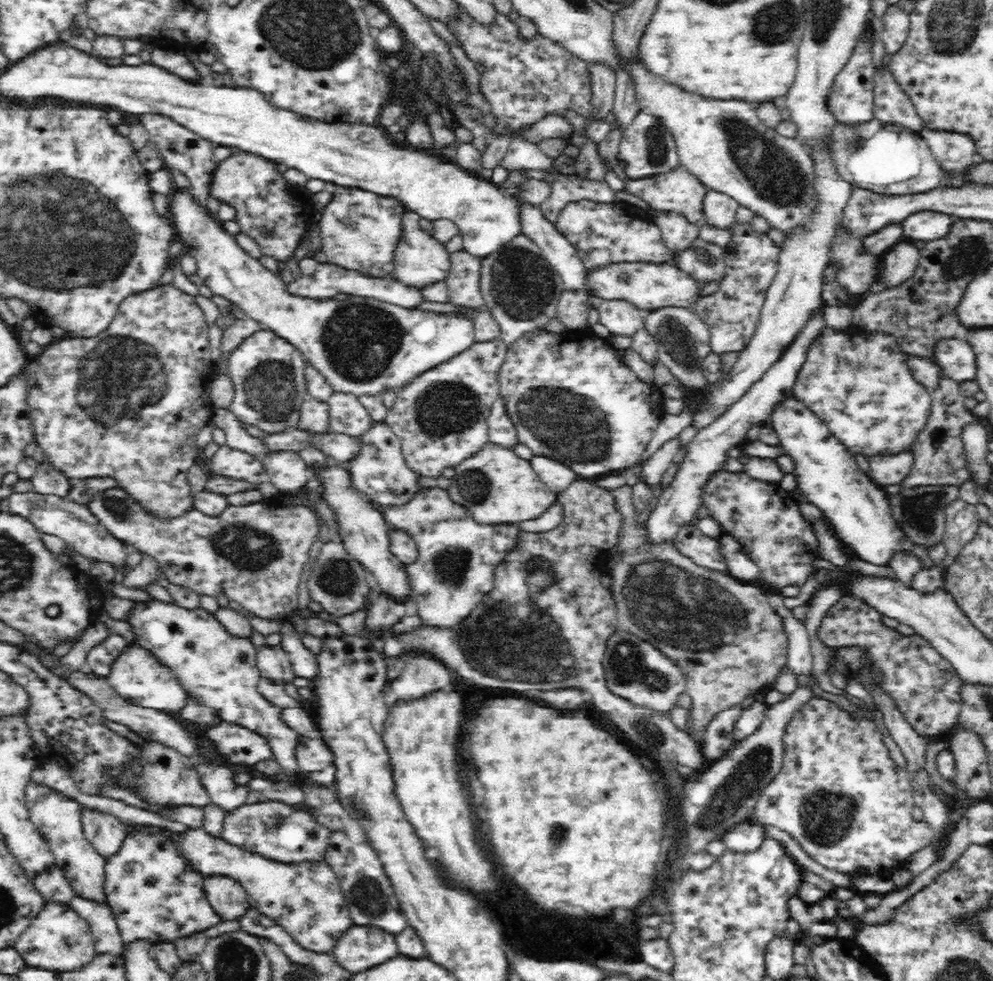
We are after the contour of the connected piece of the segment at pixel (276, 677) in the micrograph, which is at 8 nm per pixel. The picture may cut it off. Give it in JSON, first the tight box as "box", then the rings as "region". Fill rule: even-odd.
{"box":[255,645,296,686],"region":[[[279,645],[275,647],[261,647],[257,651],[255,661],[258,674],[264,679],[284,686],[287,683],[292,683],[292,680],[296,678],[288,653],[282,650]]]}

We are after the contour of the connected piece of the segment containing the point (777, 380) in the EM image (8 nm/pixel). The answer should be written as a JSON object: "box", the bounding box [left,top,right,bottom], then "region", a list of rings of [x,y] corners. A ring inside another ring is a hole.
{"box":[644,312,824,547],"region":[[[818,312],[817,318],[805,326],[797,340],[782,355],[781,360],[774,364],[770,370],[767,370],[760,380],[750,386],[746,390],[746,394],[742,394],[736,402],[726,406],[726,410],[722,414],[718,414],[716,418],[712,418],[706,426],[697,429],[695,436],[688,444],[688,450],[681,462],[681,467],[674,476],[674,482],[662,492],[660,501],[648,516],[648,522],[644,524],[644,541],[648,542],[650,546],[659,547],[661,544],[672,542],[678,530],[683,525],[689,525],[696,517],[696,511],[702,505],[699,499],[699,488],[700,484],[704,482],[703,479],[712,470],[721,469],[721,465],[729,458],[724,453],[726,448],[740,447],[740,444],[747,440],[746,432],[749,428],[752,428],[756,423],[767,421],[766,416],[770,414],[770,406],[774,406],[776,399],[782,398],[783,393],[792,393],[790,391],[792,384],[794,384],[794,372],[804,362],[806,344],[810,342],[810,338],[814,338],[814,334],[824,324],[824,319]]]}

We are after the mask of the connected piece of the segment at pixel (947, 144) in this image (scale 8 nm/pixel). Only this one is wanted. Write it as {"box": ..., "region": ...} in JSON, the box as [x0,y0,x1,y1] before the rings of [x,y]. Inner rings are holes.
{"box":[920,127,977,175],"region":[[[928,127],[922,129],[920,135],[927,141],[942,175],[956,175],[974,165],[974,155],[977,151],[968,135],[937,131]]]}

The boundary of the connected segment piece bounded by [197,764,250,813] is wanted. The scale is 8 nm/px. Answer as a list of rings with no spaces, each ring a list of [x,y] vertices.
[[[198,765],[202,782],[207,788],[210,804],[222,808],[225,813],[246,805],[250,788],[233,781],[233,773],[222,765]]]

